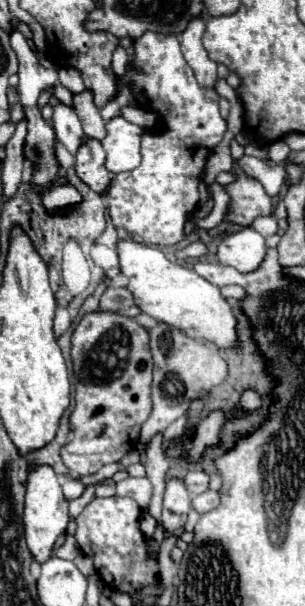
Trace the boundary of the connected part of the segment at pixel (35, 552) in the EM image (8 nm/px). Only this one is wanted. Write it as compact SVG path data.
M40 466L30 470L26 484L26 508L24 508L24 536L32 558L38 564L44 564L54 550L54 544L60 534L66 532L68 526L68 500L62 494L58 484L58 476L50 466Z

